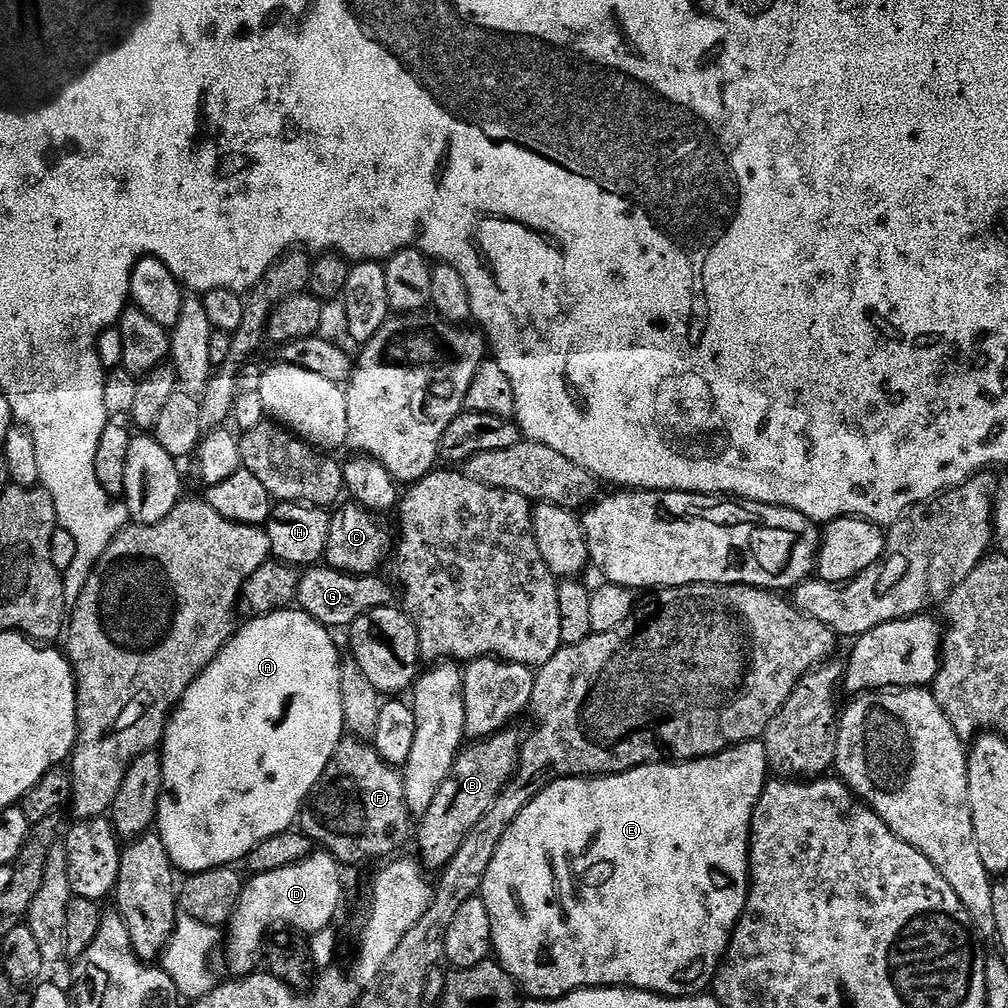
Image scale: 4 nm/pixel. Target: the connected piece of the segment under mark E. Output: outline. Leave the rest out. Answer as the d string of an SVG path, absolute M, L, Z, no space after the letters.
M747 740L745 744L736 744L717 756L704 756L701 760L643 764L613 776L571 776L569 780L556 780L548 788L543 788L520 811L518 818L514 818L512 825L504 829L498 850L479 890L486 910L490 910L495 959L534 1000L556 1000L581 988L617 986L673 998L703 993L716 979L716 971L720 969L728 944L732 941L732 931L736 929L748 901L748 850L752 839L752 815L769 779L768 755L763 743L760 740Z

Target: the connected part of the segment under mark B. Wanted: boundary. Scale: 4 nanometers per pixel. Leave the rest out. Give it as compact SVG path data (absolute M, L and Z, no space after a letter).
M512 731L495 732L492 736L485 736L482 740L461 747L456 753L450 774L442 786L438 786L438 794L434 794L430 810L419 817L414 832L414 840L416 836L416 844L420 847L418 859L425 869L442 870L450 858L458 854L458 846L466 842L466 834L470 834L470 830L482 822L486 810L490 810L492 803L500 797L500 791L515 776L516 766L520 762L522 736Z

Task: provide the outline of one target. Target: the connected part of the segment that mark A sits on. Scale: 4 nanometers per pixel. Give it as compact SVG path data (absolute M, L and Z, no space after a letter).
M285 610L269 616L258 616L249 619L245 624L248 624L245 628L235 629L232 639L225 644L224 649L189 686L172 715L168 717L168 727L164 729L162 741L164 789L158 802L154 828L162 838L162 846L166 846L166 854L172 860L173 869L180 871L181 868L184 874L235 865L235 860L243 861L247 858L250 850L258 846L258 842L266 842L266 838L274 838L274 834L289 831L297 823L301 804L310 794L310 790L314 790L318 778L322 778L334 750L346 736L340 690L342 655L340 656L335 642L332 641L333 633L299 610Z

